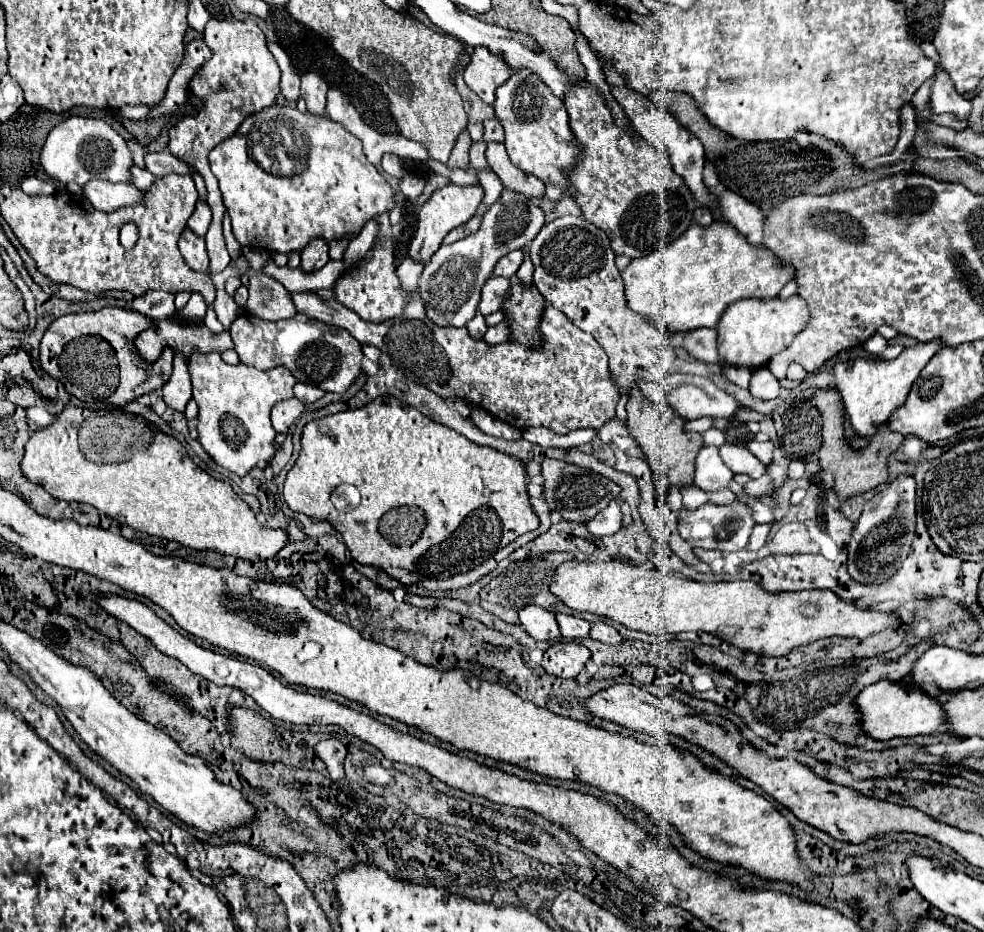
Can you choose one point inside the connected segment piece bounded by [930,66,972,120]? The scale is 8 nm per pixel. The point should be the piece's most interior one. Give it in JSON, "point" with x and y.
{"point":[944,98]}

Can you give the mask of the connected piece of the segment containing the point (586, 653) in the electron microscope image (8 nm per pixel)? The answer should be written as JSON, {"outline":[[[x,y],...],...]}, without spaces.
{"outline":[[[556,642],[552,644],[542,658],[542,668],[548,674],[560,678],[574,678],[584,670],[586,660],[590,660],[592,652],[584,644],[576,642]]]}

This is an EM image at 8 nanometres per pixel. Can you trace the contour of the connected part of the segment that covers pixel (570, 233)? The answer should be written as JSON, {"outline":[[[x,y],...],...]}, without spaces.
{"outline":[[[562,216],[556,218],[538,232],[538,236],[530,244],[530,258],[534,262],[534,286],[540,290],[540,294],[560,312],[564,312],[578,328],[592,334],[598,344],[606,350],[610,356],[610,370],[614,376],[616,386],[620,388],[620,394],[632,390],[636,386],[634,380],[644,378],[652,382],[660,382],[672,366],[672,348],[666,338],[658,338],[658,330],[646,316],[634,312],[626,302],[626,286],[622,280],[620,270],[616,268],[616,254],[610,248],[610,238],[604,230],[596,228],[592,222],[578,218],[578,216]]]}

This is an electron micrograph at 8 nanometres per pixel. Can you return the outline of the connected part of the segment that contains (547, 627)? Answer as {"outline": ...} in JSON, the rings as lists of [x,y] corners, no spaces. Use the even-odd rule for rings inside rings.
{"outline":[[[522,606],[518,610],[518,620],[522,628],[534,638],[534,640],[550,640],[554,642],[560,636],[558,624],[554,622],[554,614],[550,614],[542,606]]]}

